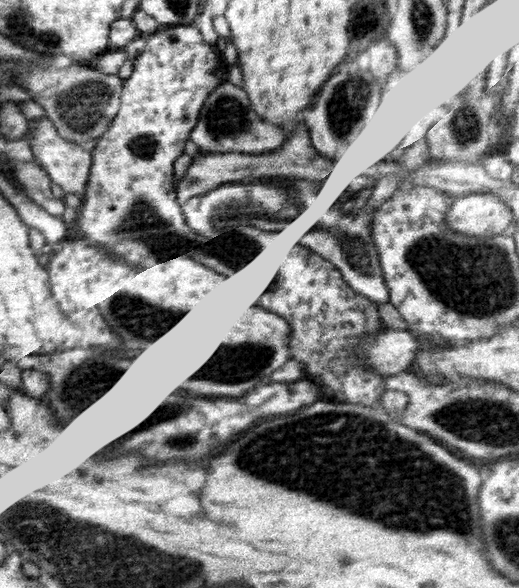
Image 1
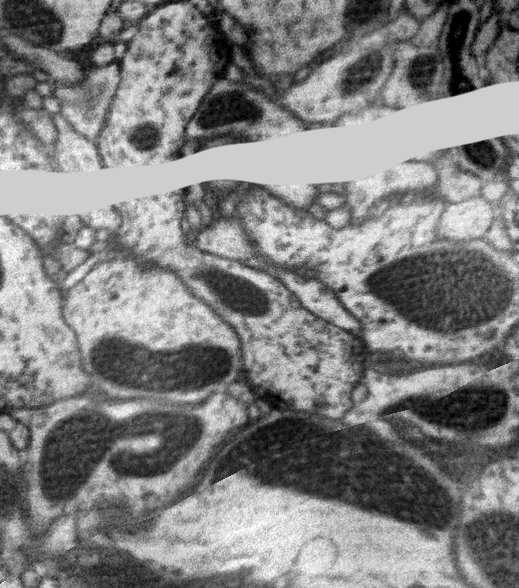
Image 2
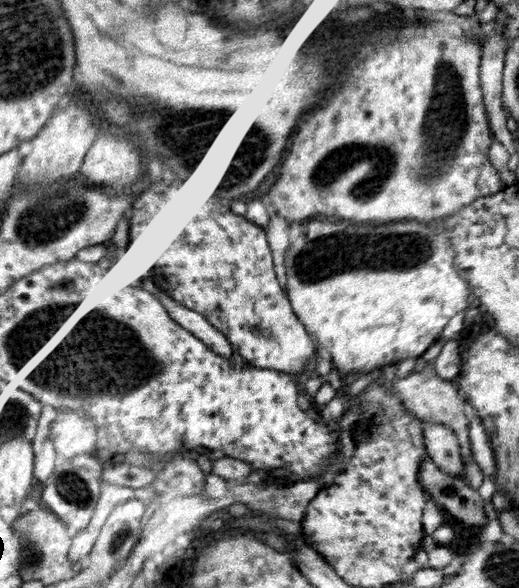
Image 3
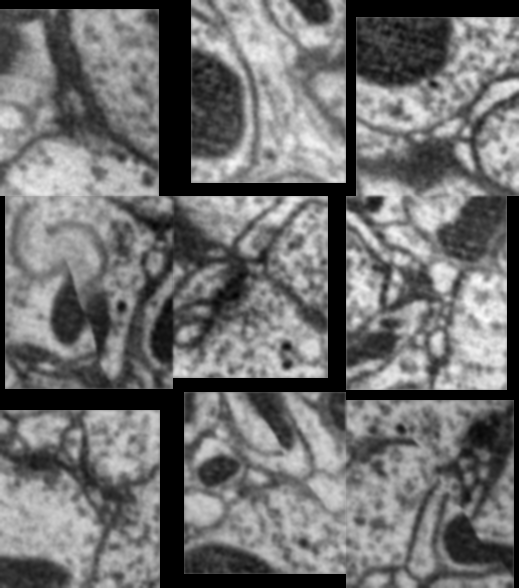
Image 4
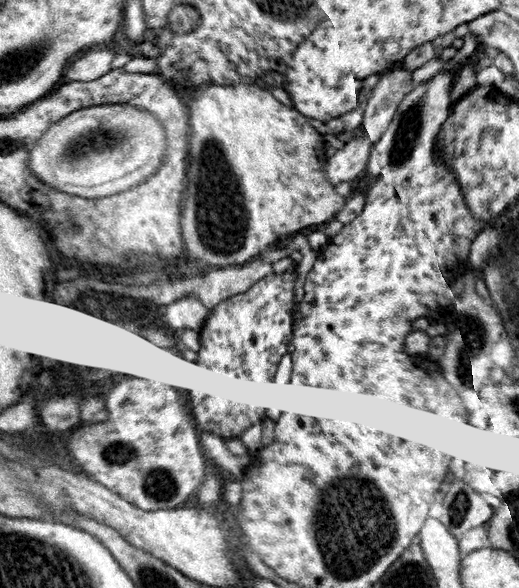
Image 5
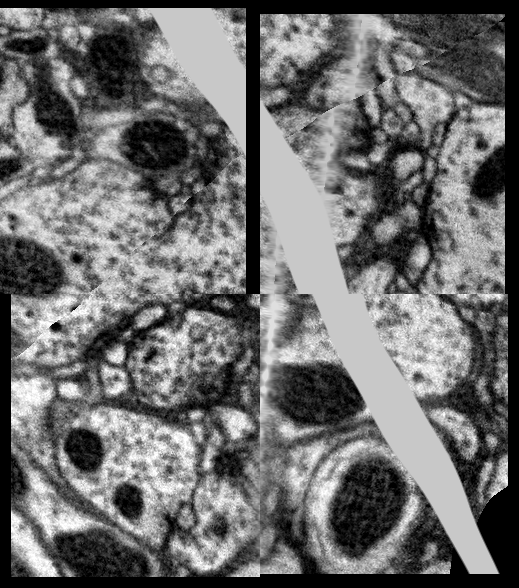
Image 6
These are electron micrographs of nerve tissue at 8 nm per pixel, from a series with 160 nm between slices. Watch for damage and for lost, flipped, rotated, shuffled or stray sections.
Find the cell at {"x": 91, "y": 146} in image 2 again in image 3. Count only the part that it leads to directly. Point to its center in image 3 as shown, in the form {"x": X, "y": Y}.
{"x": 432, "y": 401}

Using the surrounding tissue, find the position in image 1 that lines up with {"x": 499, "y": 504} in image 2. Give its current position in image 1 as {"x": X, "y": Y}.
{"x": 503, "y": 497}

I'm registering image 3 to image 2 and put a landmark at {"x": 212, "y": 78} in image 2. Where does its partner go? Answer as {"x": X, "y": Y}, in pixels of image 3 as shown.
{"x": 321, "y": 508}

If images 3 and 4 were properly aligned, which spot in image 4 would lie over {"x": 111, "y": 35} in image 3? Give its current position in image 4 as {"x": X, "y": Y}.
{"x": 289, "y": 120}

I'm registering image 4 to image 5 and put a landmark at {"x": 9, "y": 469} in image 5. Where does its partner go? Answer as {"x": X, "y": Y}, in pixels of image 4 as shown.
{"x": 319, "y": 130}

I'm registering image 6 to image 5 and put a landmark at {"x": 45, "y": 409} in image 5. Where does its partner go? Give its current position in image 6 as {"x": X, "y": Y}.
{"x": 188, "y": 558}

